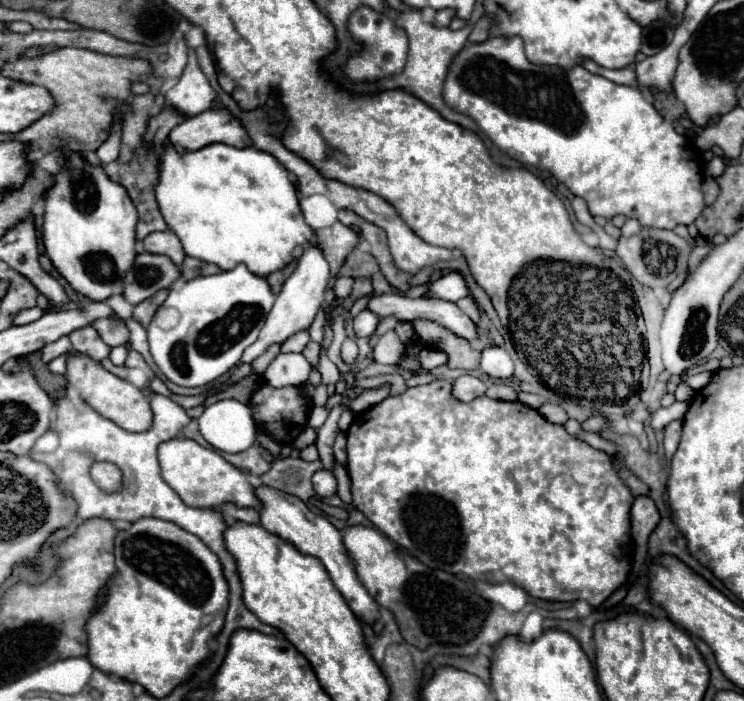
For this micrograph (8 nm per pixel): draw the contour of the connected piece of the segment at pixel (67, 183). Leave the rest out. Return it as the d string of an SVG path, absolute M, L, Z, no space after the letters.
M71 154L65 170L55 174L55 186L45 194L45 222L43 222L43 244L59 274L71 284L71 288L93 302L103 302L111 296L123 294L123 278L133 268L135 250L135 226L137 210L129 200L129 194L121 184L111 182L103 166L91 166L79 154Z

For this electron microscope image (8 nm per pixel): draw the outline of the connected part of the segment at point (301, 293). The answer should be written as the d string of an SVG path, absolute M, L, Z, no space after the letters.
M311 246L309 250L303 252L303 256L299 256L297 268L287 278L279 296L275 298L275 304L273 304L273 308L267 316L267 322L265 322L259 338L249 348L245 348L243 364L251 364L255 358L265 354L271 344L283 344L287 338L295 336L297 332L311 328L311 324L315 320L315 314L317 314L319 306L323 304L323 296L325 296L325 290L327 290L327 284L329 284L329 276L331 276L329 274L329 264L327 264L321 248Z

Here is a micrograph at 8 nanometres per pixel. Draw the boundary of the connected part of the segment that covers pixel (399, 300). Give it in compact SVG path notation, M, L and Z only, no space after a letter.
M369 294L367 310L377 316L395 316L397 320L411 322L415 318L435 320L455 332L461 338L475 340L477 338L477 324L461 312L461 308L447 300L437 298L409 298L399 294Z

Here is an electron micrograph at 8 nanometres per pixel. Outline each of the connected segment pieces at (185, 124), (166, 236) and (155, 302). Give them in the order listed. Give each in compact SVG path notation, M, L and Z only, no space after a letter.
M205 110L197 116L193 116L193 118L185 118L179 126L175 126L171 130L169 142L175 146L175 150L179 154L201 150L201 148L209 146L211 142L223 142L223 144L229 144L229 146L235 146L235 148L249 146L249 138L245 134L245 128L227 110Z
M171 230L149 234L149 236L143 240L143 246L145 246L145 252L169 256L177 266L181 266L183 260L185 260L185 252L183 252L183 248L181 248L181 242L179 242L179 238L177 238Z
M165 290L165 292L157 292L157 294L151 296L149 300L143 300L141 304L135 306L133 318L135 318L143 328L147 328L149 322L151 322L151 318L153 318L153 314L157 312L157 308L163 304L165 298L167 298L167 290Z

